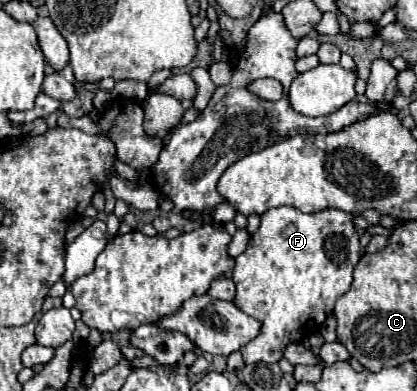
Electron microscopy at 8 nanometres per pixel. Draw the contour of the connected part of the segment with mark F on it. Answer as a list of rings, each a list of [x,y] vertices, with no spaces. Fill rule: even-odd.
[[[273,207],[261,215],[261,227],[251,235],[247,249],[235,259],[233,281],[237,285],[235,305],[251,317],[263,323],[259,337],[255,337],[241,353],[245,363],[277,363],[283,357],[283,349],[291,341],[299,341],[307,335],[307,319],[317,319],[317,329],[321,317],[327,315],[323,309],[331,309],[343,293],[349,291],[353,281],[353,269],[361,257],[359,235],[353,223],[355,215],[339,209],[323,209],[315,213],[303,213],[295,207]]]

